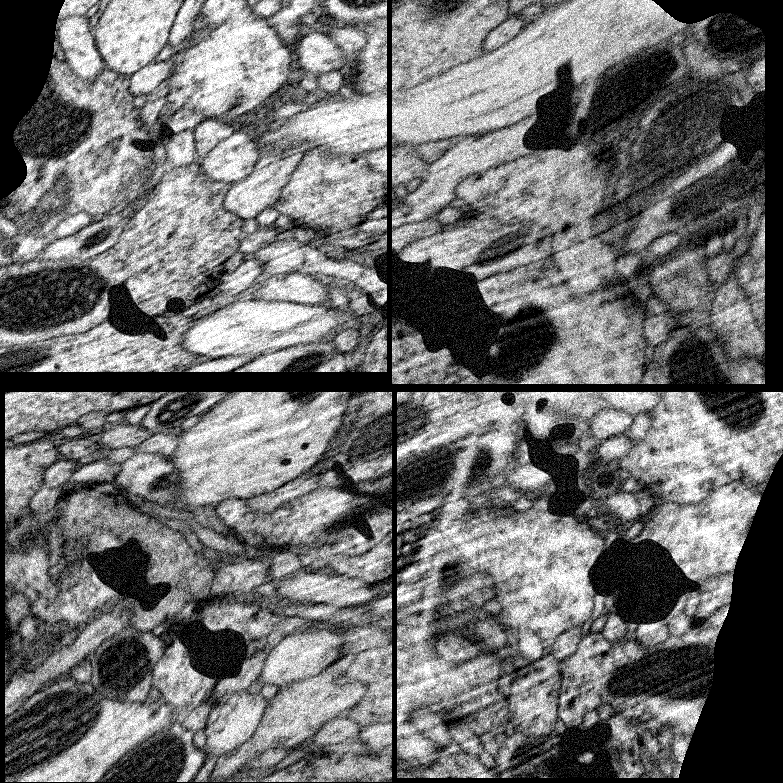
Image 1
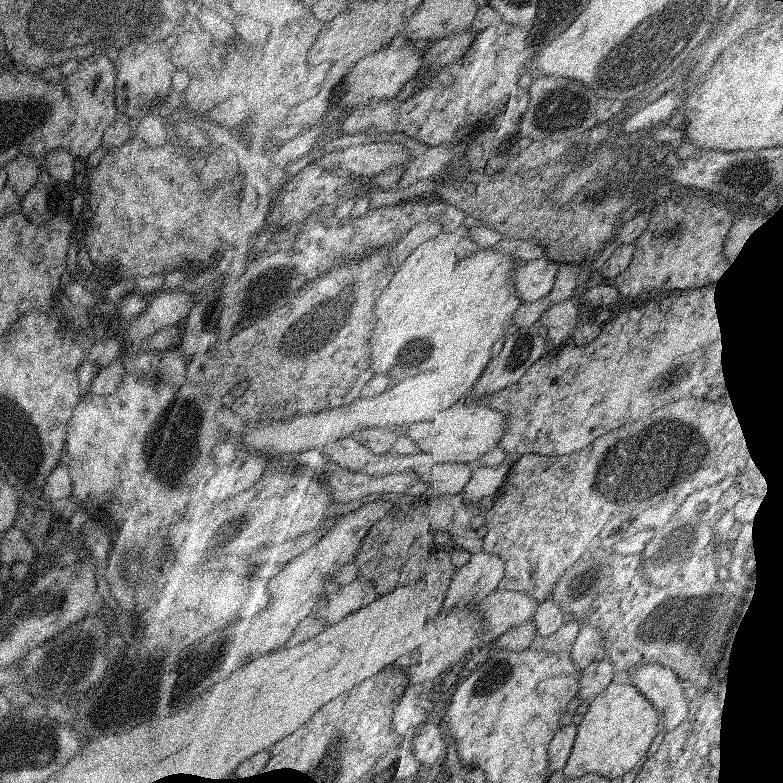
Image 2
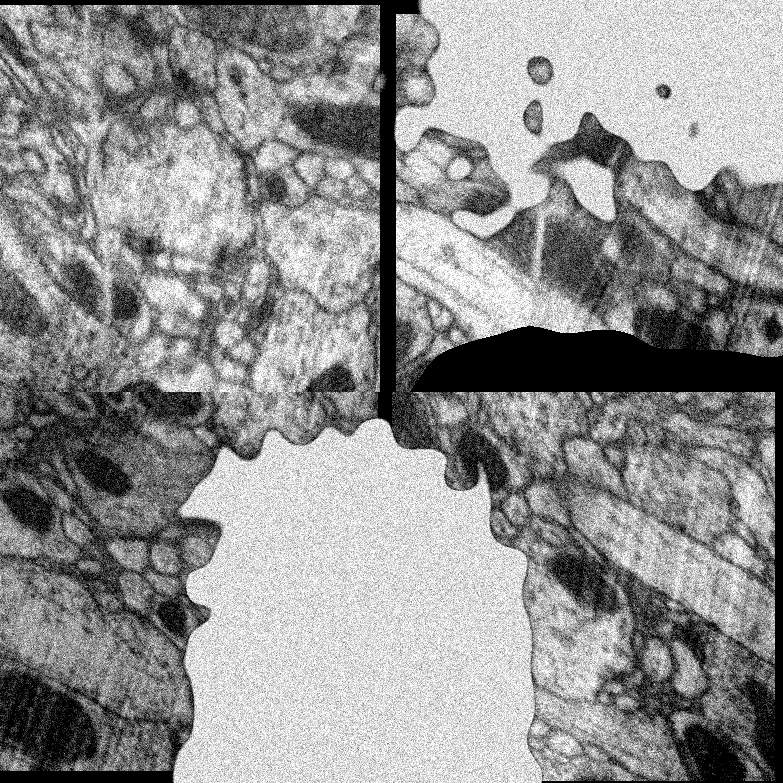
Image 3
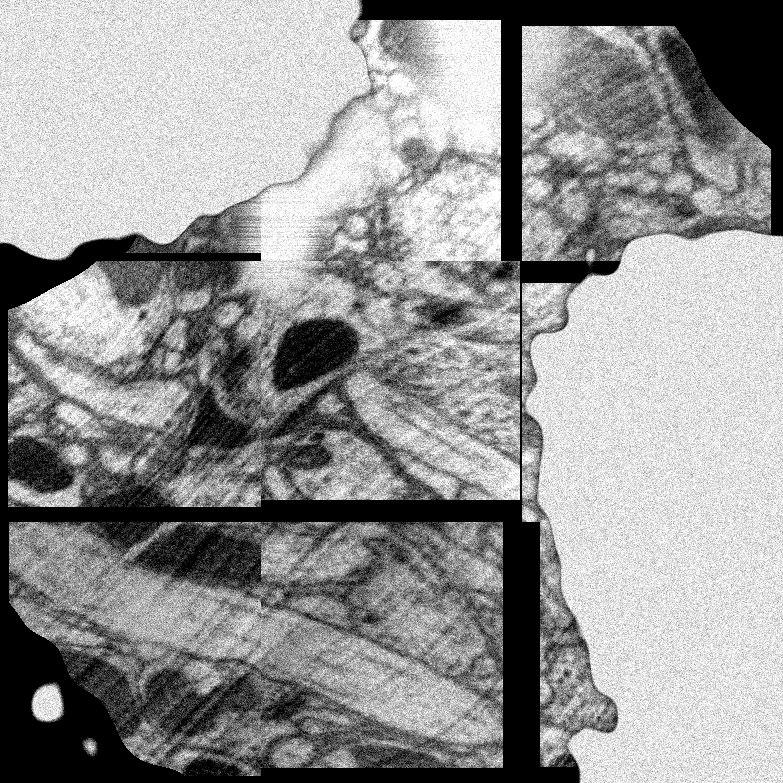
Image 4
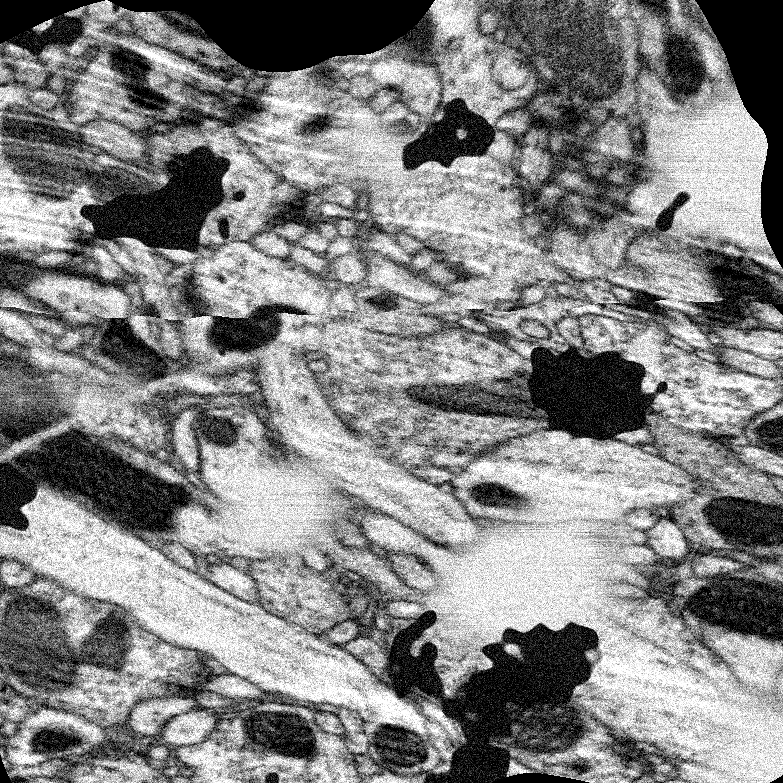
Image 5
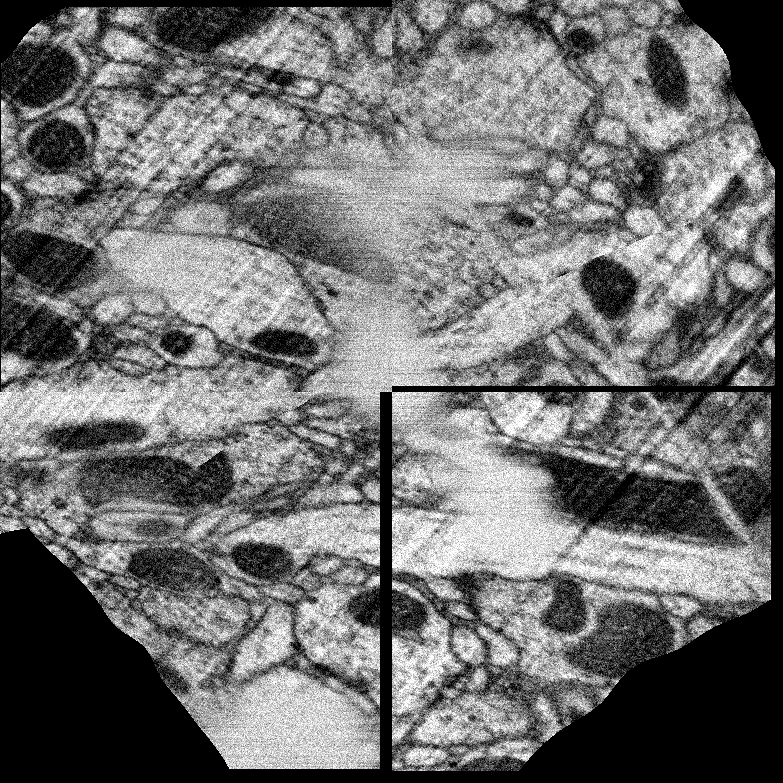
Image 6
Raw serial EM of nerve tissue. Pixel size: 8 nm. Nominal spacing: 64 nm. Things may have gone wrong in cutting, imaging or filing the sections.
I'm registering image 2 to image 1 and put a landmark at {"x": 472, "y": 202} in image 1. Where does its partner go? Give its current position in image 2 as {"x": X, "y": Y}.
{"x": 252, "y": 586}

